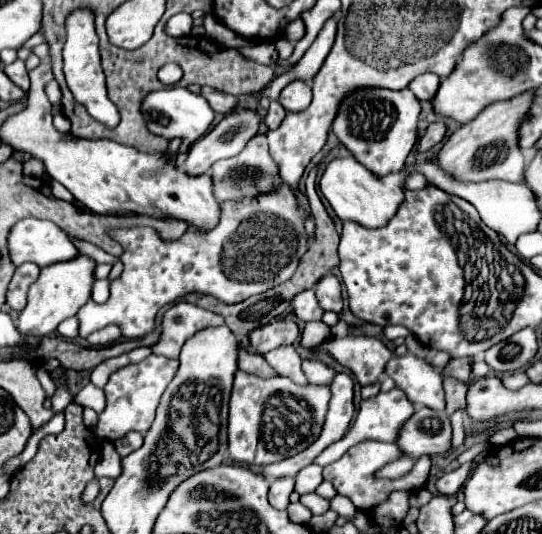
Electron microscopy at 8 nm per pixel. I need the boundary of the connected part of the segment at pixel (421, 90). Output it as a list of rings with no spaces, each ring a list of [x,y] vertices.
[[[420,74],[410,84],[410,88],[418,100],[432,100],[436,96],[438,86],[440,86],[440,76],[436,76],[436,74]]]

